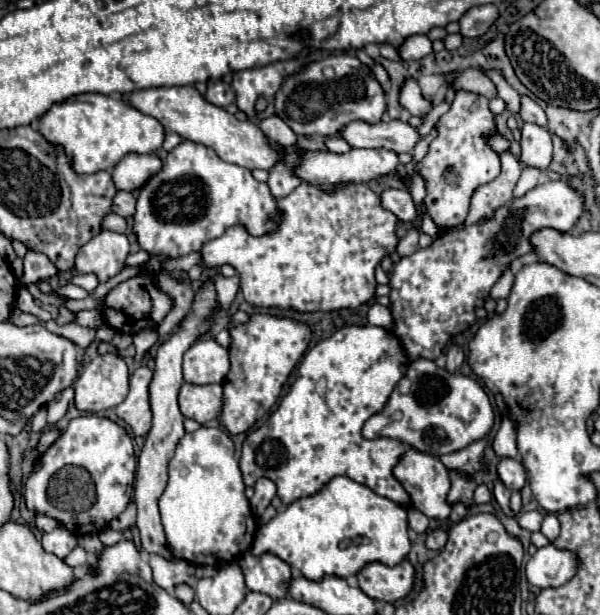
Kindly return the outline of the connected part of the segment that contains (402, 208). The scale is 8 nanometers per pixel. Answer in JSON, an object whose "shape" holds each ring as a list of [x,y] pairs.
{"shape":[[[393,188],[383,190],[381,206],[405,222],[415,222],[415,218],[417,218],[417,208],[415,208],[413,198],[407,190],[393,190]]]}

